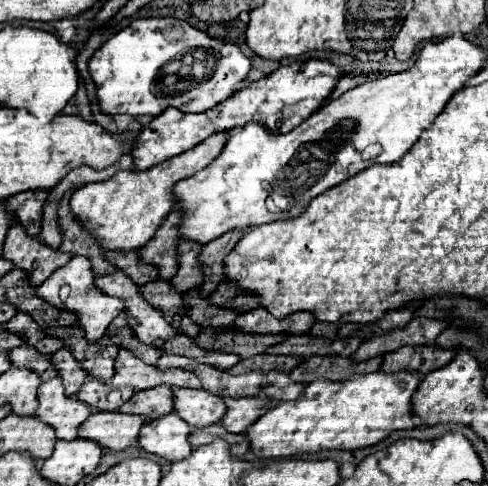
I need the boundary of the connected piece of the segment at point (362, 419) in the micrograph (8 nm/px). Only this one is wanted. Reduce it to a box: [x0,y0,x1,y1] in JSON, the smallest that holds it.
[248,370,420,458]

